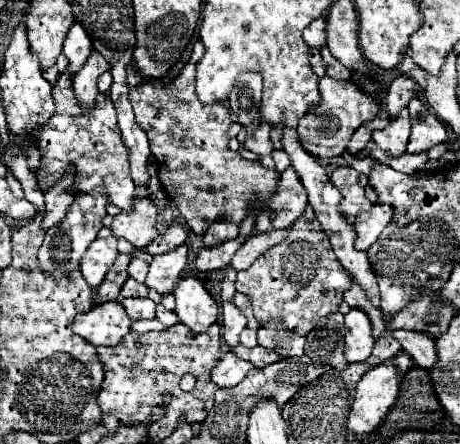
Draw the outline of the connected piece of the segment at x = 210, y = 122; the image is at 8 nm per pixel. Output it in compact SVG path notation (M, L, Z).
M195 42L189 64L175 80L141 82L129 92L135 120L145 130L151 154L157 160L161 186L177 204L187 228L195 234L203 234L209 224L219 218L243 222L249 206L255 204L255 210L263 210L279 184L275 170L263 168L259 162L247 162L239 156L239 152L229 150L227 126L233 124L229 108L225 104L207 106L197 100L195 66L203 52L203 44Z

